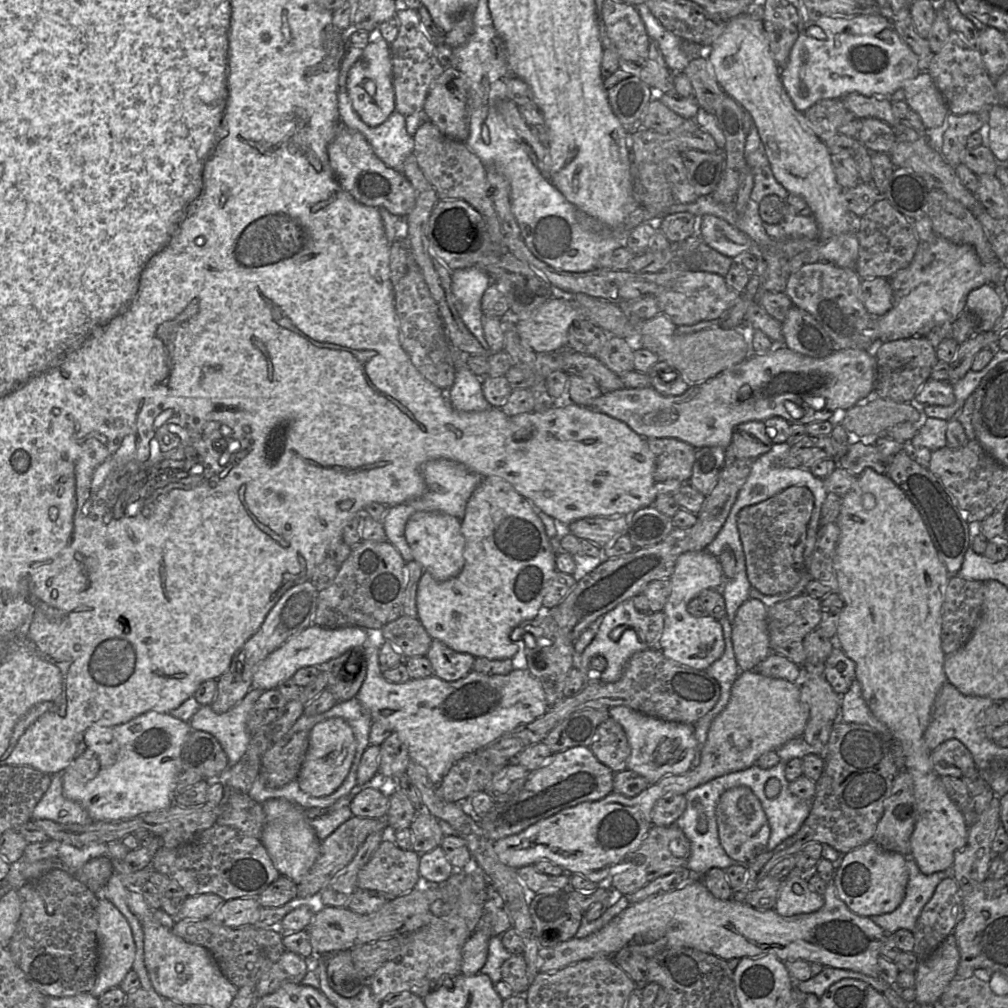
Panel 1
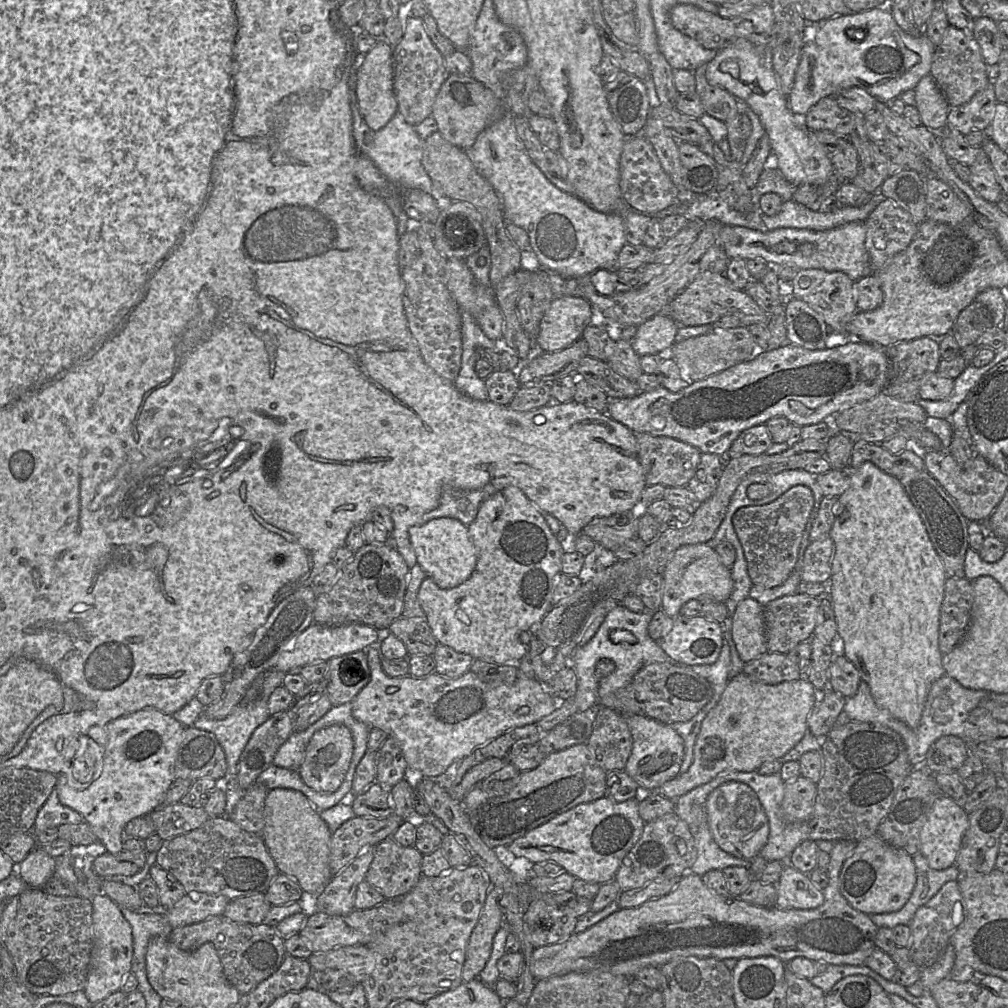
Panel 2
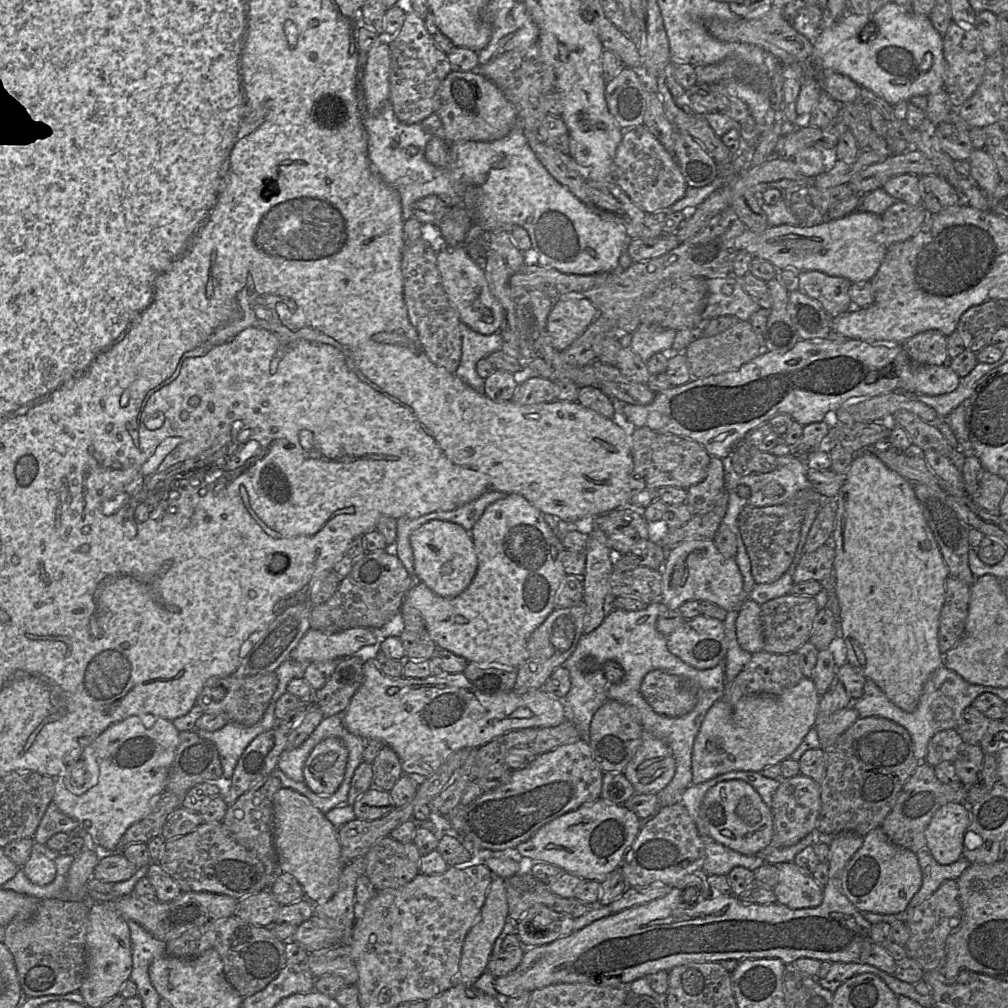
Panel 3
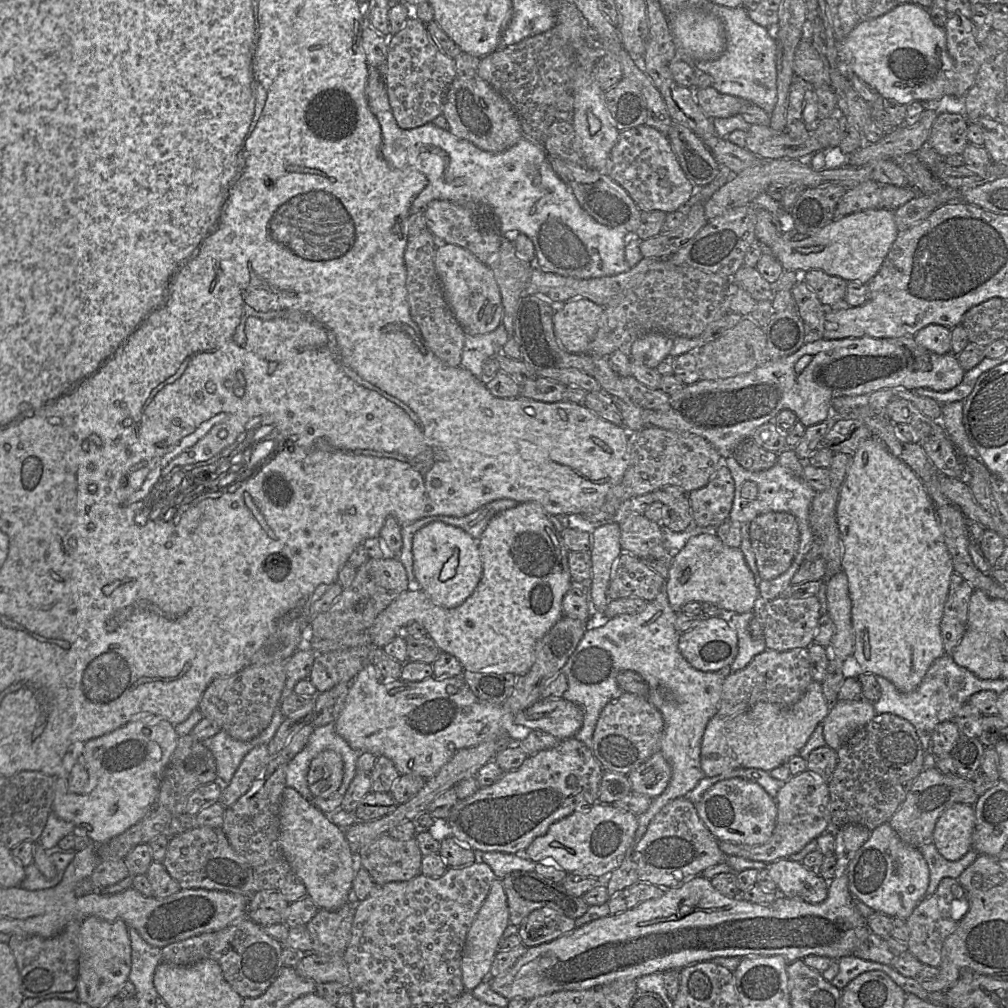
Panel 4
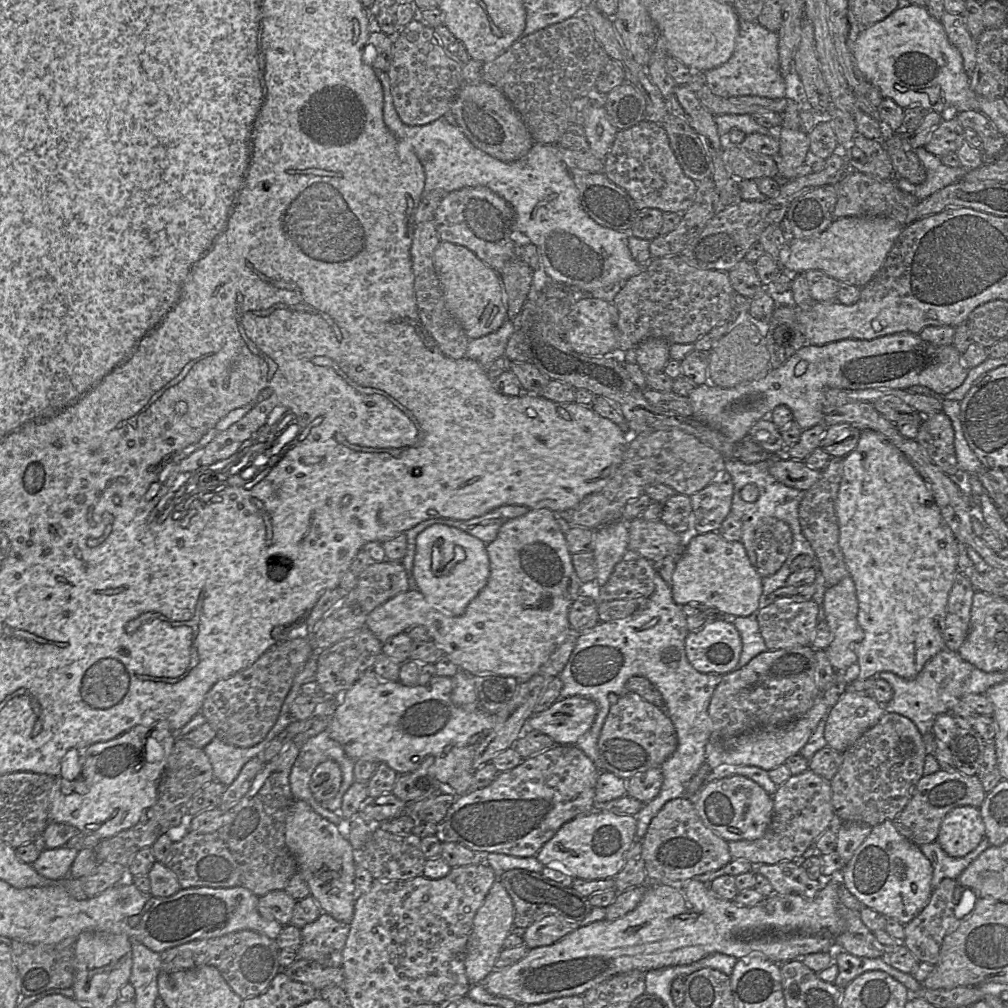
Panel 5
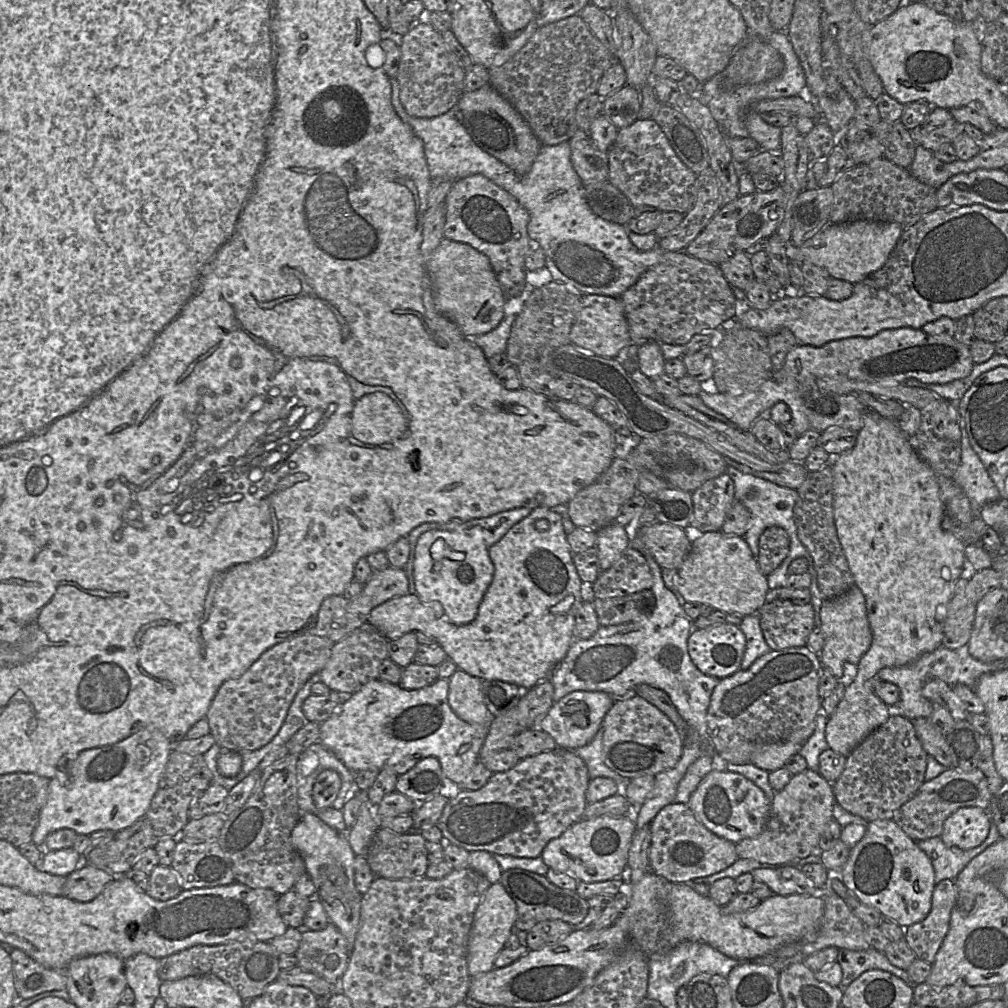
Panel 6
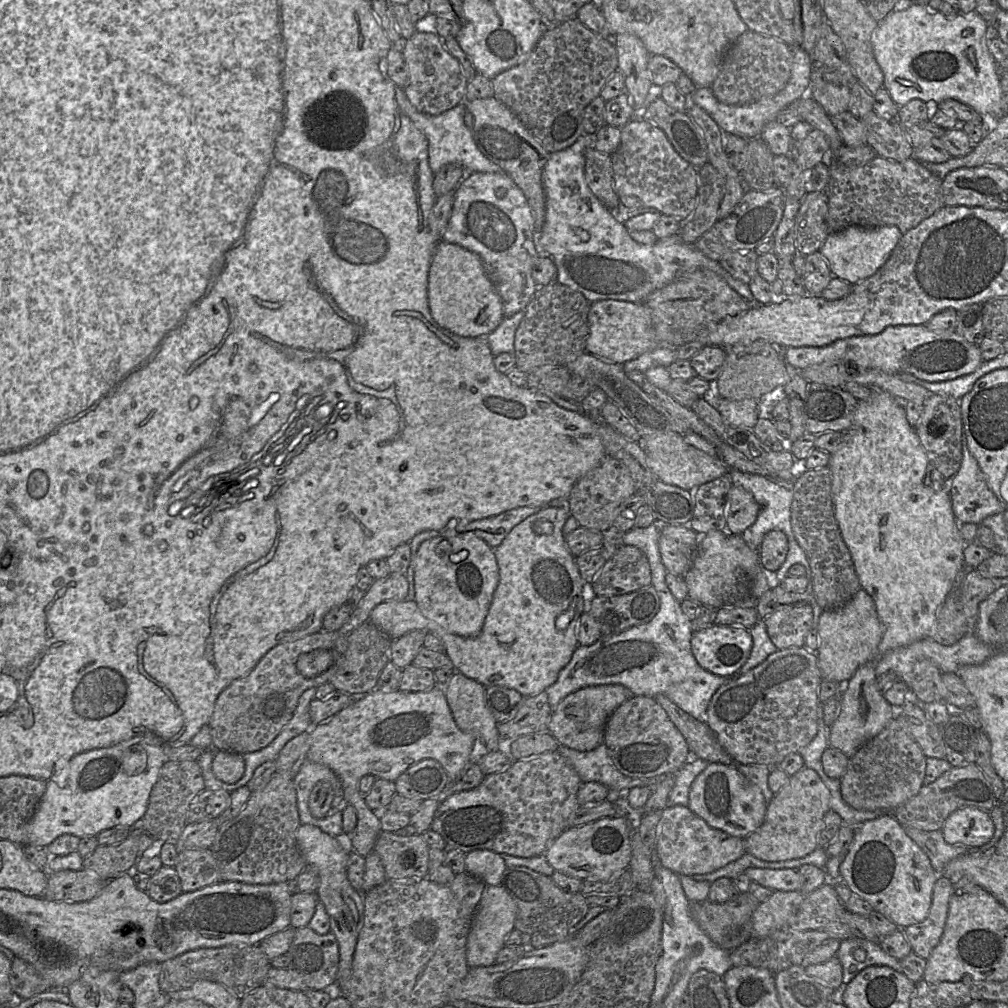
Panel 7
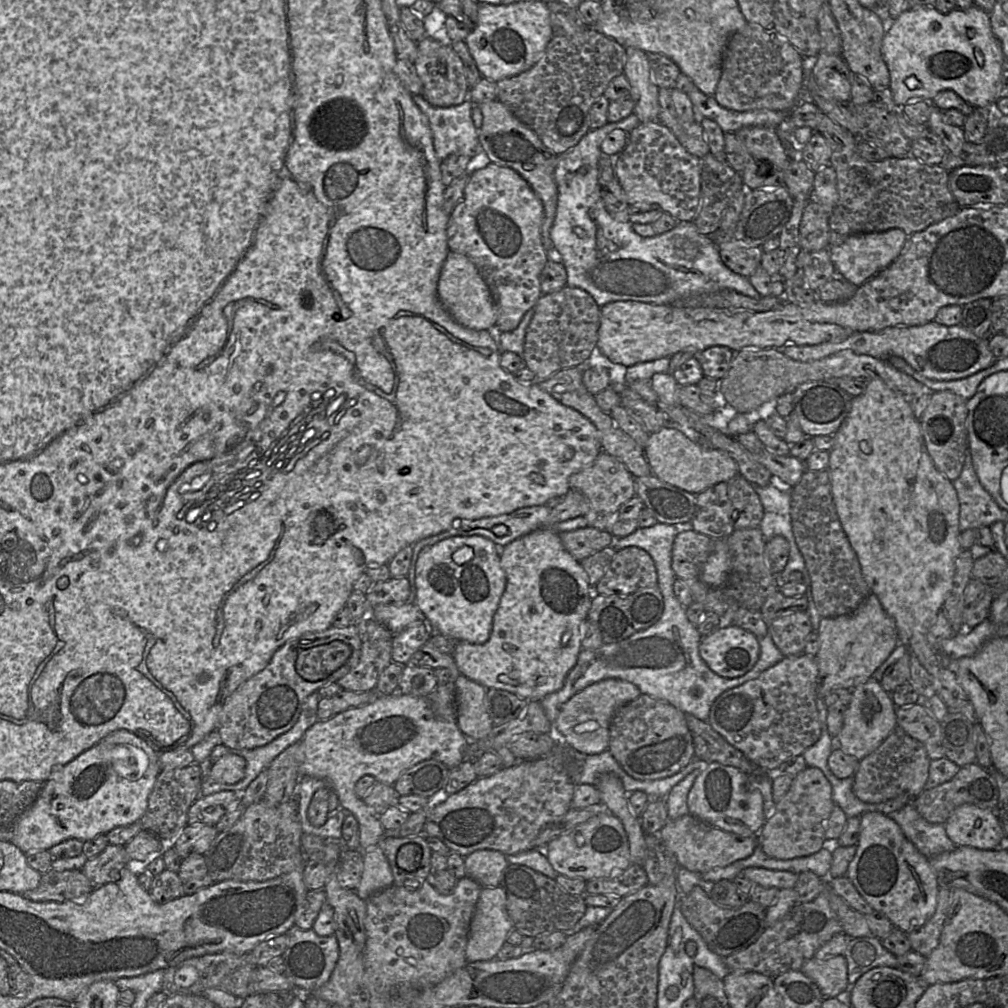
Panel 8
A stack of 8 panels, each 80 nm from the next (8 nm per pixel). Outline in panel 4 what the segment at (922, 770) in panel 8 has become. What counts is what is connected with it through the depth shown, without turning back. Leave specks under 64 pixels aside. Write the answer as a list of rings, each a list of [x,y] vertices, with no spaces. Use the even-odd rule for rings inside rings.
[[[891,713],[876,715],[836,752],[837,766],[827,781],[830,796],[830,828],[827,831],[832,833],[836,833],[839,828],[848,824],[861,825],[872,831],[883,823],[889,822],[924,769],[923,762],[926,754],[914,726]]]

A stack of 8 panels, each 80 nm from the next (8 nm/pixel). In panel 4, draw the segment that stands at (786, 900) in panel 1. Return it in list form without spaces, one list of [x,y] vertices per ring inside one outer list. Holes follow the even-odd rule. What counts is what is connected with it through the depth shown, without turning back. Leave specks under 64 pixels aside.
[[[779,859],[767,864],[766,869],[781,896],[799,898],[810,904],[819,904],[827,897],[828,882],[798,861]]]

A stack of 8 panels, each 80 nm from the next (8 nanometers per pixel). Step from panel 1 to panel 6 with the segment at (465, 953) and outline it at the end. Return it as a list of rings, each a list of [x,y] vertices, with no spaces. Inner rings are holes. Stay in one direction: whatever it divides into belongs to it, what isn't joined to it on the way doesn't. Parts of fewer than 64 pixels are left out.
[[[498,882],[486,890],[475,910],[467,944],[467,969],[470,977],[494,968],[494,961],[504,948],[504,943],[514,929],[516,906],[513,899]]]

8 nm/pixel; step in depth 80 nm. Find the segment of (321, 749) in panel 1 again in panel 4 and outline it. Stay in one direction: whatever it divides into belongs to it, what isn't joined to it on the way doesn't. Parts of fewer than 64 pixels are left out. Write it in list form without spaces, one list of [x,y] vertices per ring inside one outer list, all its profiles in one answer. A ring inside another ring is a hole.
[[[324,750],[309,765],[309,789],[315,797],[327,798],[338,790],[343,775],[344,763],[341,755],[333,750]]]

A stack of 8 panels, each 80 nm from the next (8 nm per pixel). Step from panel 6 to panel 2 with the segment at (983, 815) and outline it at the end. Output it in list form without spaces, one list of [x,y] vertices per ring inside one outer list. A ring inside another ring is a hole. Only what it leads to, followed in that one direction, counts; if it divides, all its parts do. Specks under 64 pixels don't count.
[[[940,795],[933,803],[920,832],[919,852],[925,857],[930,868],[943,870],[955,865],[962,840],[969,827],[969,814],[953,798]]]

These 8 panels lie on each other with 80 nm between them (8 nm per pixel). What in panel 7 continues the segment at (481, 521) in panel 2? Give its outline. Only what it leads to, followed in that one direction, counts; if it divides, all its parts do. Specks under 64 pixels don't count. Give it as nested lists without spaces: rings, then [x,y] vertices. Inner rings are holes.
[[[566,505],[544,506],[516,525],[494,549],[499,569],[499,582],[485,618],[481,633],[472,638],[461,637],[445,630],[427,619],[415,600],[389,600],[378,604],[370,613],[369,621],[384,631],[390,638],[397,639],[413,630],[434,633],[443,642],[445,653],[456,671],[474,679],[484,687],[499,685],[512,688],[524,697],[545,691],[558,678],[559,672],[569,663],[579,645],[577,627],[581,615],[587,611],[588,595],[585,582],[576,565],[575,558],[568,549],[563,534],[563,526],[570,517]],[[537,520],[547,520],[553,524],[551,534],[537,534],[532,530]]]

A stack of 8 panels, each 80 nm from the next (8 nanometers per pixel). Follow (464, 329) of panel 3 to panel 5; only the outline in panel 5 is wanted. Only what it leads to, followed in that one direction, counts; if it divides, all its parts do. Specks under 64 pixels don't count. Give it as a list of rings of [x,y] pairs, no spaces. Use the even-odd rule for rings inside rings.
[[[507,319],[501,327],[485,336],[469,339],[465,357],[477,361],[484,370],[497,358],[503,357],[507,343],[516,330],[516,324]]]

